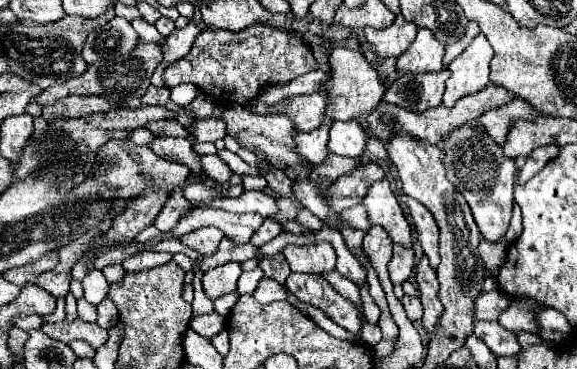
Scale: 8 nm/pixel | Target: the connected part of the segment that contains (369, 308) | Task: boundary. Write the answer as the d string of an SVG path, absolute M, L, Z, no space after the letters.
M361 285L359 289L365 317L368 321L378 321L381 311L370 295L368 286Z

